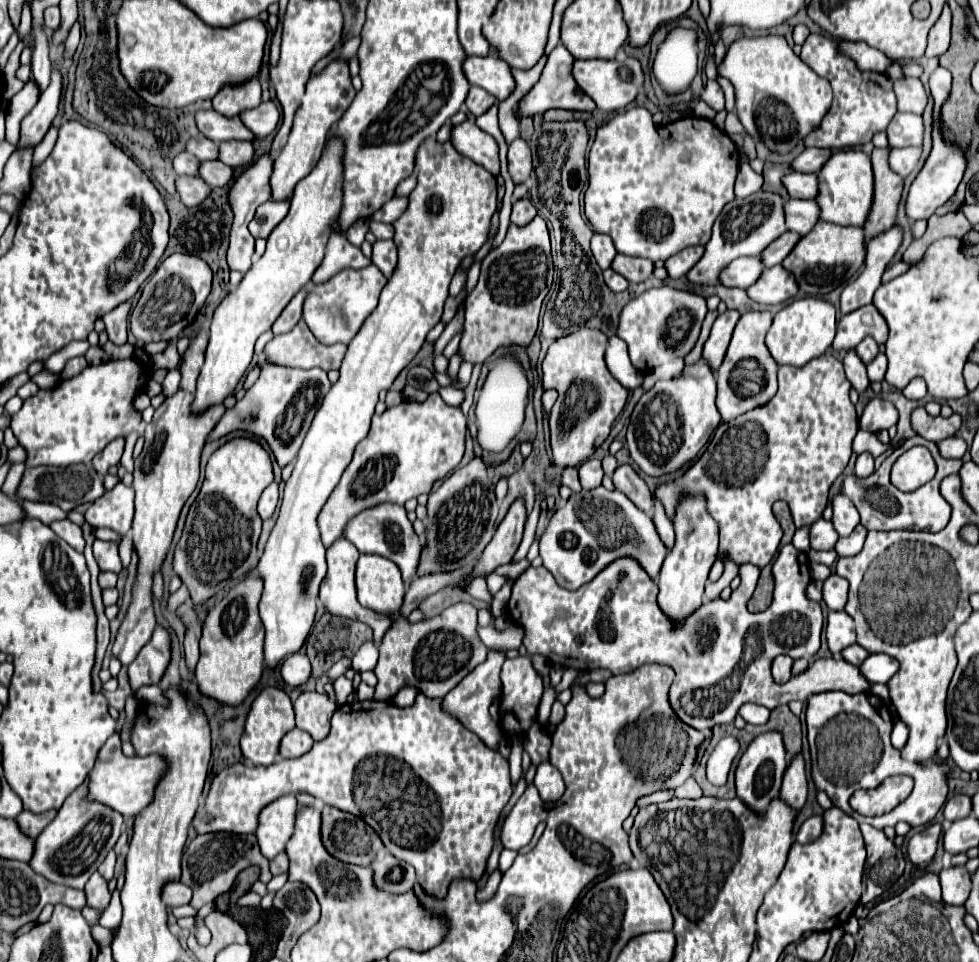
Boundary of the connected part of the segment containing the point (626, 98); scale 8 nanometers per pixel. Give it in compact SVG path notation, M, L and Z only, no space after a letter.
M626 58L626 62L616 60L574 60L572 76L580 90L584 90L594 102L600 112L614 112L630 104L638 88L644 84L644 74L640 68L640 62L636 58Z

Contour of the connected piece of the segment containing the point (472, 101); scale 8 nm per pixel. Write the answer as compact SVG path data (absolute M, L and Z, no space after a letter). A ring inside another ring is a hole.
M474 86L470 88L468 98L466 98L466 106L468 106L468 110L470 110L474 116L484 114L492 104L496 104L496 98L494 98L492 94L488 94L488 92L480 90L480 88L474 88Z

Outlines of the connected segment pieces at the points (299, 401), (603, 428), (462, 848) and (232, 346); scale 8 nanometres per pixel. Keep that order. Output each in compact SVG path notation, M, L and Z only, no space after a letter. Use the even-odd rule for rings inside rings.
M264 360L260 362L260 378L256 380L256 384L250 390L246 390L244 398L238 400L234 408L228 408L224 412L220 422L208 434L206 442L228 436L232 430L244 430L256 438L266 440L276 456L278 466L284 468L294 460L294 454L300 450L302 438L310 428L314 412L322 404L322 398L326 396L328 390L330 380L322 368L302 370L302 368L278 366Z
M582 328L570 336L558 338L542 362L542 388L556 390L558 400L550 412L550 448L552 460L546 470L548 482L558 482L562 470L578 466L594 454L596 440L600 442L610 434L610 428L622 412L628 390L612 378L604 364L604 348L608 338L600 330Z
M418 694L414 706L410 706L410 708L398 708L392 702L376 702L376 700L360 702L360 700L356 700L356 702L340 706L334 712L332 730L330 730L328 738L314 744L310 748L310 752L306 752L304 756L292 758L292 760L278 760L270 766L248 766L244 762L236 762L236 764L224 768L222 772L218 772L212 780L212 786L210 786L210 792L208 792L204 804L198 808L194 820L192 820L192 828L196 830L196 834L208 834L208 832L252 834L252 832L256 832L256 820L258 820L260 808L264 808L264 804L270 804L272 800L276 800L284 794L296 794L296 792L308 792L316 800L322 800L324 804L330 804L334 808L340 808L344 812L360 816L372 830L376 830L376 834L380 836L380 840L384 842L384 846L390 850L392 856L396 856L398 860L404 860L416 868L416 880L420 882L420 886L424 888L426 894L430 894L434 898L446 898L450 882L454 882L458 878L478 882L480 876L484 874L486 860L488 860L492 846L494 846L494 828L498 824L498 818L500 818L504 806L508 804L508 800L512 796L512 782L510 782L510 772L508 772L508 760L500 752L494 752L492 748L488 748L476 734L468 732L456 718L440 712L440 700L428 700L428 698Z
M332 138L328 140L326 152L318 160L316 168L312 168L312 172L296 184L290 212L268 236L266 252L250 266L238 288L216 306L210 324L206 362L198 376L198 390L192 404L194 412L202 412L212 404L220 404L228 394L234 392L238 380L250 366L258 336L272 328L288 300L310 282L314 270L320 266L328 236L332 228L336 228L336 216L340 210L340 174L342 140Z

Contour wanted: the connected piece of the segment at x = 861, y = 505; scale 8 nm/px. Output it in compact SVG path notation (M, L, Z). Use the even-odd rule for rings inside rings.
M914 436L910 440L906 440L900 448L896 448L892 452L892 456L888 456L882 466L868 478L860 480L856 478L854 474L852 476L846 476L844 480L844 486L842 486L842 492L854 502L854 506L858 508L860 512L860 524L866 528L866 530L916 530L916 532L938 532L944 528L944 524L948 524L948 516L950 516L950 504L942 500L940 496L940 480L952 472L958 472L960 470L960 464L962 460L946 460L938 454L938 448L934 442L928 442L924 440L922 436ZM916 444L922 444L930 450L934 462L936 462L936 476L934 480L926 482L922 488L914 490L914 492L900 492L898 488L892 486L890 482L890 468L894 464L894 460L908 448L916 446Z

